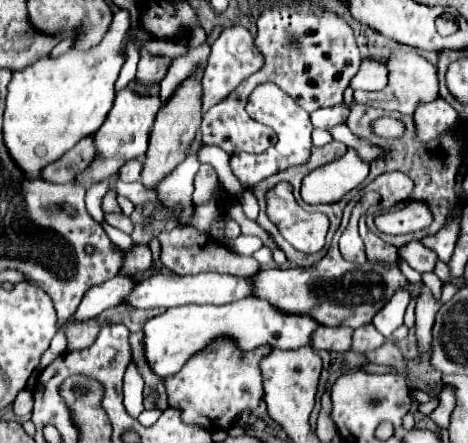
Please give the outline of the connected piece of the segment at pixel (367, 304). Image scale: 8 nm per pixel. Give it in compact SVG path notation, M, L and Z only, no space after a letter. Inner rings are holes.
M356 197L350 199L348 205L344 207L342 225L336 231L332 245L330 245L324 259L320 259L314 267L308 267L308 269L302 269L302 267L296 267L296 269L264 269L264 271L256 273L254 277L250 277L252 287L256 287L256 291L252 291L252 297L260 297L260 299L272 303L278 311L284 311L286 315L290 315L290 313L292 315L312 315L312 319L318 319L318 323L326 325L326 327L344 325L344 327L358 329L360 325L372 321L374 313L386 305L386 301L390 299L390 295L398 287L406 287L412 295L418 295L422 285L410 285L406 281L406 277L400 273L400 269L394 267L398 249L394 245L386 243L384 239L380 239L376 233L372 233L364 221L360 221L360 235L362 235L362 241L366 247L366 255L370 257L370 251L374 251L376 261L392 263L392 267L378 267L372 263L358 265L358 263L346 261L340 255L338 239L340 239L340 233L344 231L346 223L348 223L350 207L354 205L354 201L356 201ZM318 283L320 283L320 297L318 297Z

